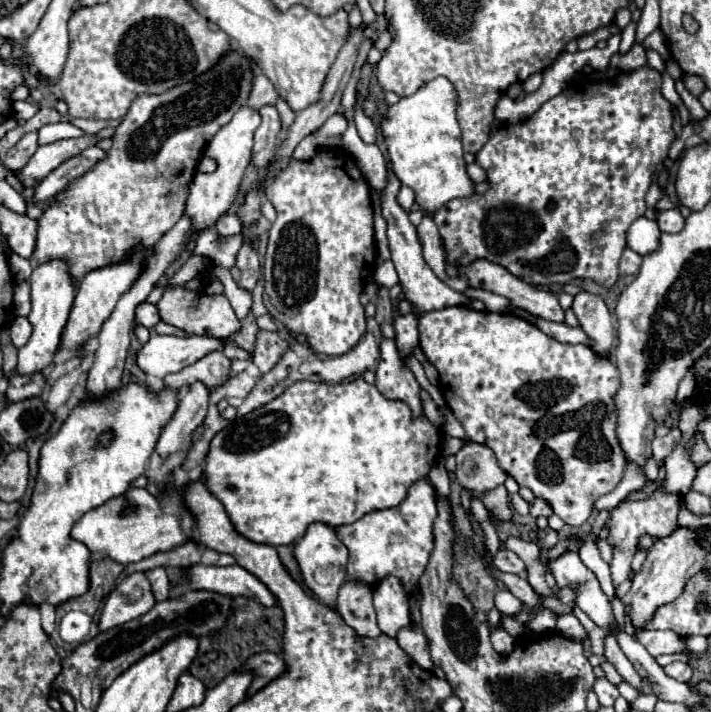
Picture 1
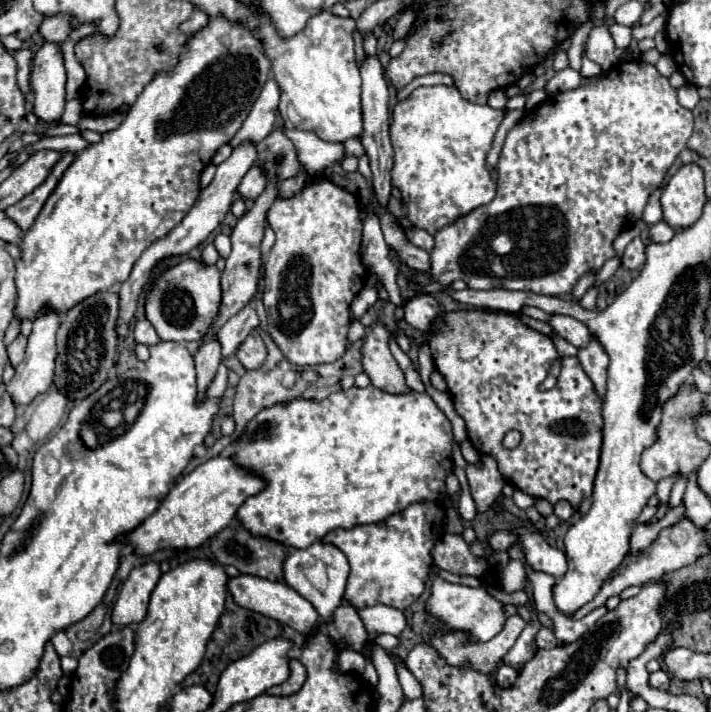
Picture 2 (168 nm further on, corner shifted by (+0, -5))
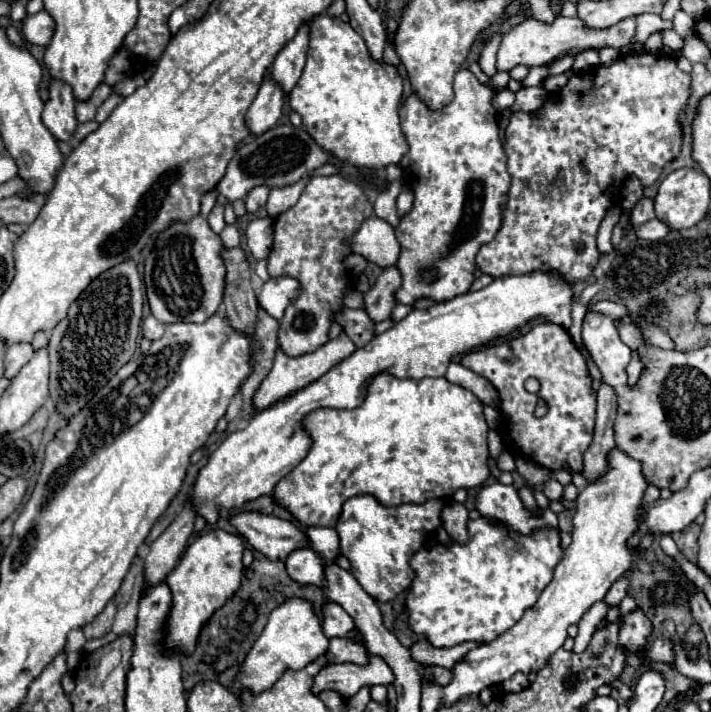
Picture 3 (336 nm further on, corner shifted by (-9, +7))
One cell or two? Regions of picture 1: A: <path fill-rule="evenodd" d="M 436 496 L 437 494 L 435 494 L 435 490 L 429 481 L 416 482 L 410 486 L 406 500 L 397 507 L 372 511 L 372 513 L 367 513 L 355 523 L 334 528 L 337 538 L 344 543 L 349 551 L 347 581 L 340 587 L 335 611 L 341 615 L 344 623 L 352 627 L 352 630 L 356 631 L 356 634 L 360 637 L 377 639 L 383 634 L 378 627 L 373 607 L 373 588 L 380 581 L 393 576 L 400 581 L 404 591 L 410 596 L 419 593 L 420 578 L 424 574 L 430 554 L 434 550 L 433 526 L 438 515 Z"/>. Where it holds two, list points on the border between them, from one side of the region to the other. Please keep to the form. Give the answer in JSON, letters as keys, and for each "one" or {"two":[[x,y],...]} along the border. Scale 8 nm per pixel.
{"A":{"two":[[347,580],[357,580],[372,588]]}}

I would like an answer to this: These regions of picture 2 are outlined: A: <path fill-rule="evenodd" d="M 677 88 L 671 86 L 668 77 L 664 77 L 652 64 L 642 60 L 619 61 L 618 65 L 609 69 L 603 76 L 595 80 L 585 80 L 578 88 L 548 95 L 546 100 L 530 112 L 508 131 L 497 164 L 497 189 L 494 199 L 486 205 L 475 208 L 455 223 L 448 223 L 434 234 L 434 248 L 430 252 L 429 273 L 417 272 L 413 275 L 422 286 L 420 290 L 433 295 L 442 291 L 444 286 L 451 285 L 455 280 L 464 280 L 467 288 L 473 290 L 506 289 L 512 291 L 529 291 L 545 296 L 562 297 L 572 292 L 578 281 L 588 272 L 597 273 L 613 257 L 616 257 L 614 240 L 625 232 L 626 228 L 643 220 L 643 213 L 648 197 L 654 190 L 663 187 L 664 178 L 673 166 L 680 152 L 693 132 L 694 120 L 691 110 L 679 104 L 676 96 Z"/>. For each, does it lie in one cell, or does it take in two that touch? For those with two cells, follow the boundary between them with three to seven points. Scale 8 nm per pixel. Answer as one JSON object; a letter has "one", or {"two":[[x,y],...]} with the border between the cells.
{"A":"one"}

